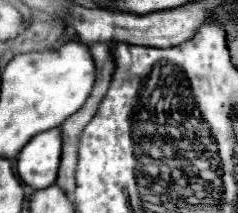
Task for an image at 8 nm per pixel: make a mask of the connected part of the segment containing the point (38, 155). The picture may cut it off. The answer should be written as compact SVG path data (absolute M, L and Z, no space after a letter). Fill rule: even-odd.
M52 128L34 136L18 154L16 170L20 180L32 190L42 190L54 184L60 162L60 130Z

